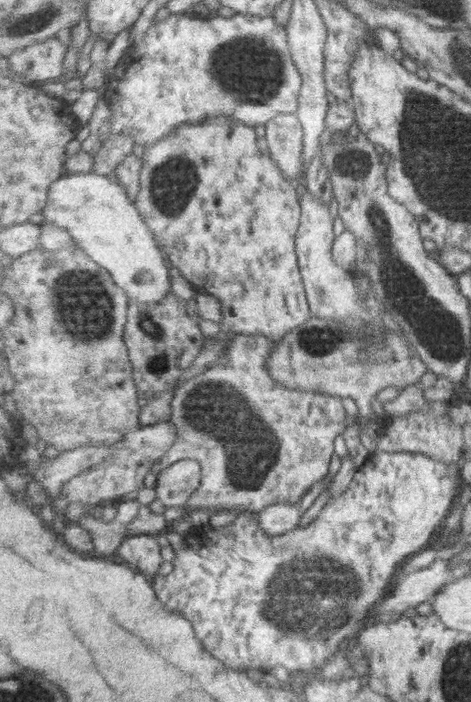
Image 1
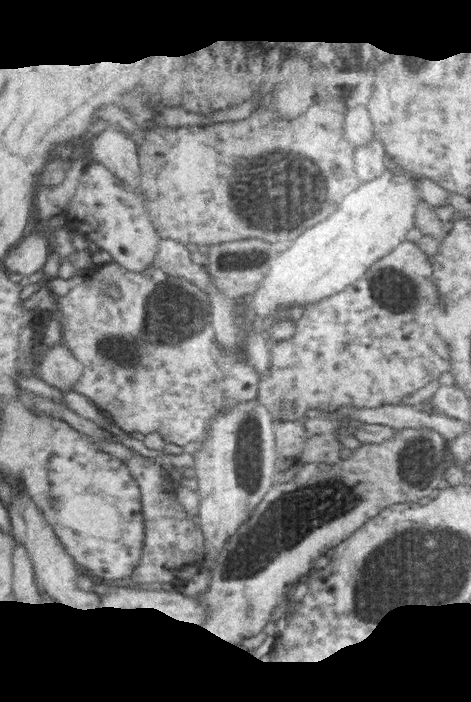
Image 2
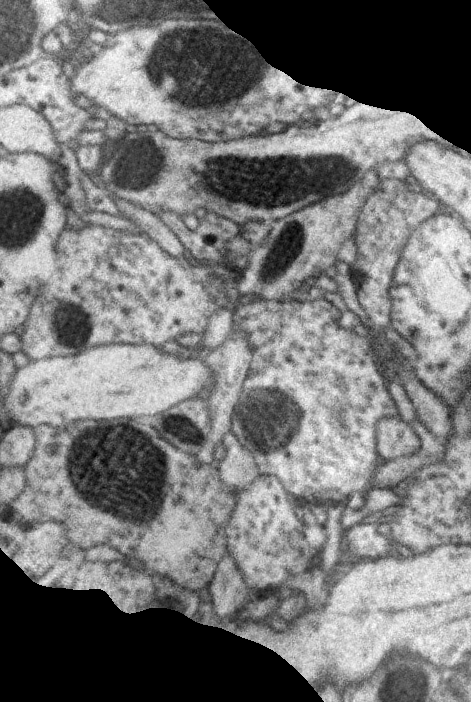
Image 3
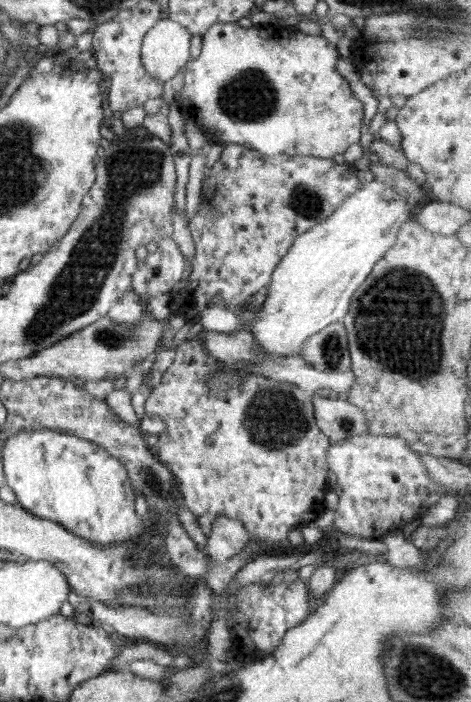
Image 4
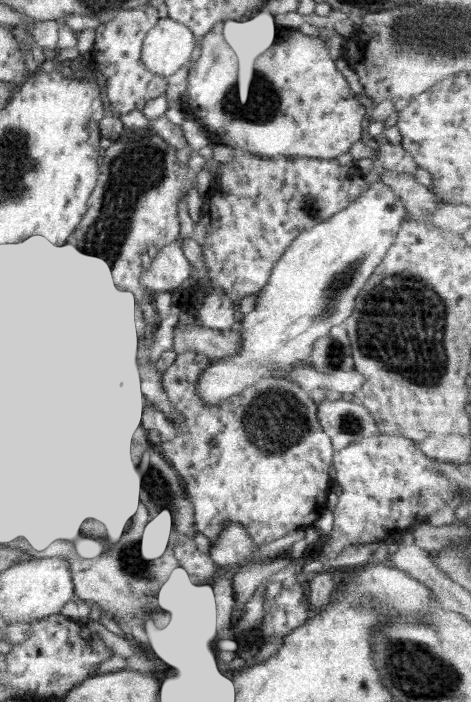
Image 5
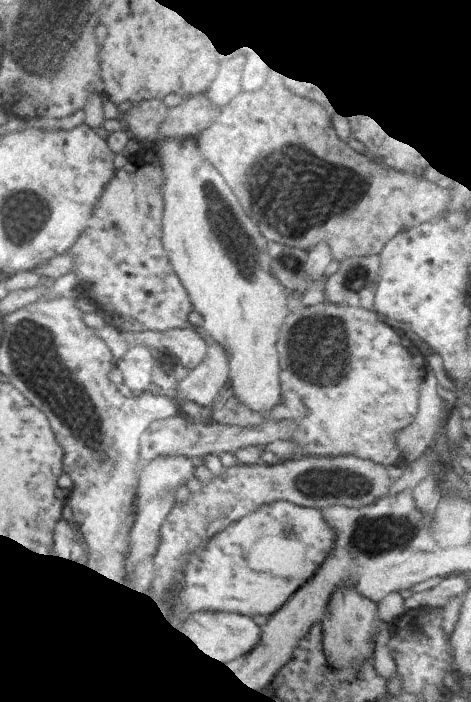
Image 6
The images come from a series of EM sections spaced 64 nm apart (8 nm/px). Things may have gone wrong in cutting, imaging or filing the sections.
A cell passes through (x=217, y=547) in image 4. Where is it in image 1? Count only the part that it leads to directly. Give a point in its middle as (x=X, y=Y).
(x=278, y=520)

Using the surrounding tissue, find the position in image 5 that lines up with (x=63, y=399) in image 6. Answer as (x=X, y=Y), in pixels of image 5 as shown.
(x=111, y=222)

